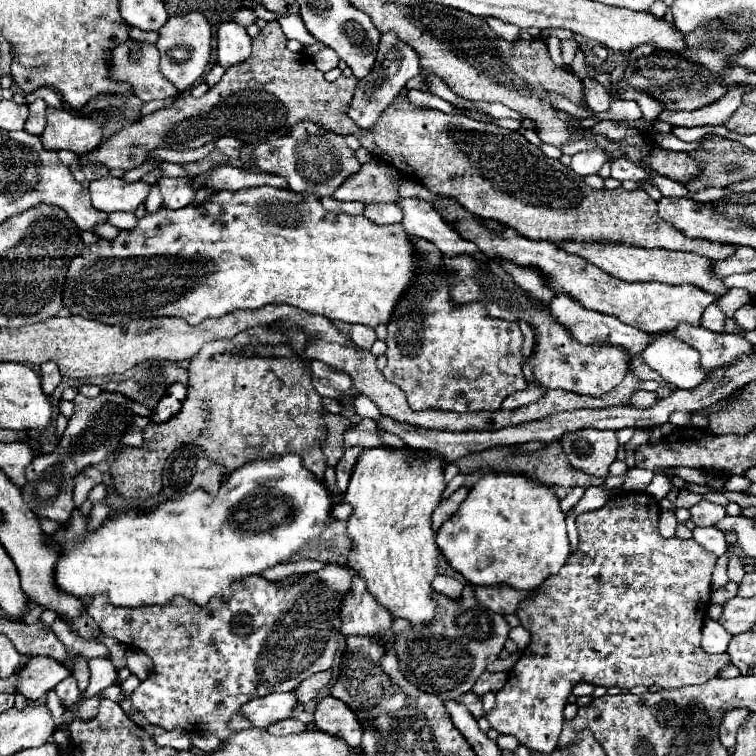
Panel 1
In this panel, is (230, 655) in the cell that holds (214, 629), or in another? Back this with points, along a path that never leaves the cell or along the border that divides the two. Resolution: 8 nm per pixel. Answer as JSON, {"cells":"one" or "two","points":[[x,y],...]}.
{"cells":"one","points":[[219,624],[225,630],[231,647]]}

